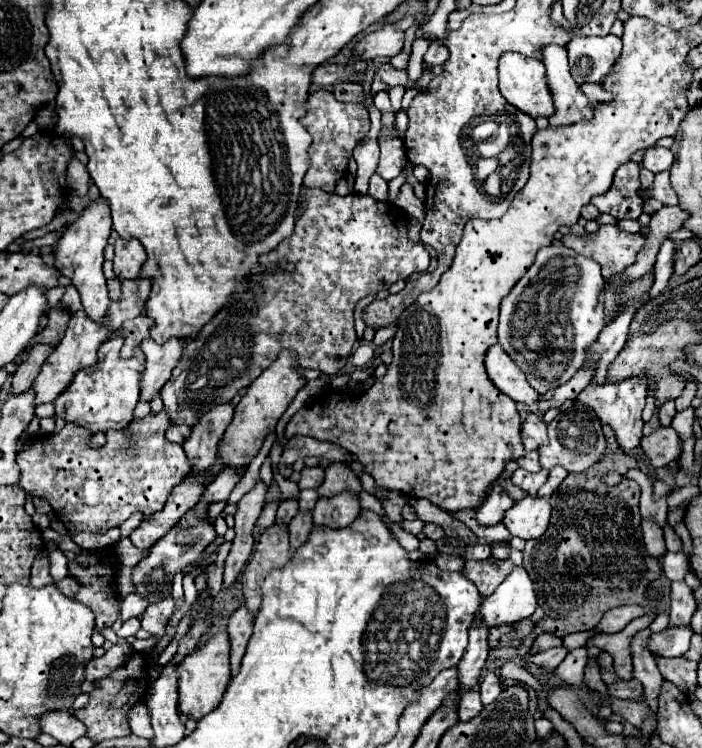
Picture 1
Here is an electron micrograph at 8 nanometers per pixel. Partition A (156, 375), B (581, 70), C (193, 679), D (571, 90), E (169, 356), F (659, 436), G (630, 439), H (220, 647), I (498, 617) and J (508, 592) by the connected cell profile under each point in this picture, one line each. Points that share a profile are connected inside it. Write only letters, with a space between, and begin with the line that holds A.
A E
B
C H
D
F
G
I J

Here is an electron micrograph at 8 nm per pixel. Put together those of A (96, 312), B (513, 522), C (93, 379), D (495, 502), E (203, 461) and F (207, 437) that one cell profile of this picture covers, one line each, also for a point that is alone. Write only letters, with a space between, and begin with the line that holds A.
A
B
C
D
E F

